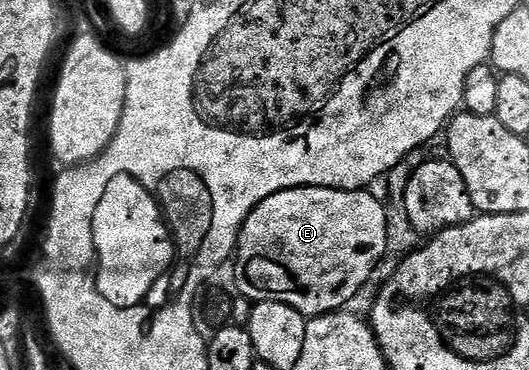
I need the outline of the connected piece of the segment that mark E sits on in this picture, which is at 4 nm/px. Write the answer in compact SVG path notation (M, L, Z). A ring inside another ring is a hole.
M302 186L277 192L257 208L243 222L239 245L235 247L235 286L238 297L256 302L280 302L297 308L308 319L321 314L342 311L353 300L370 273L386 255L386 208L377 202L367 188L362 190L334 190Z

